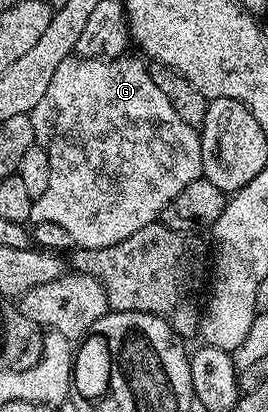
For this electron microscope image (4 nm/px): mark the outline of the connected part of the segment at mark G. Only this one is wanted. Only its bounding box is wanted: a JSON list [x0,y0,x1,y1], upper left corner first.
[28,55,202,249]

